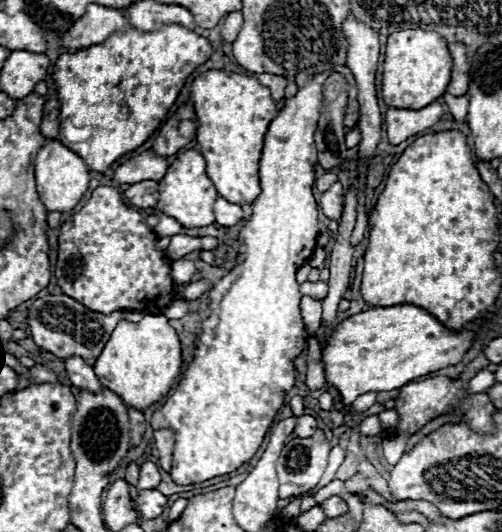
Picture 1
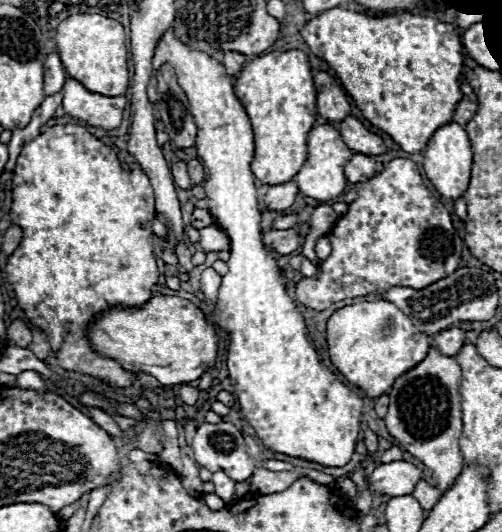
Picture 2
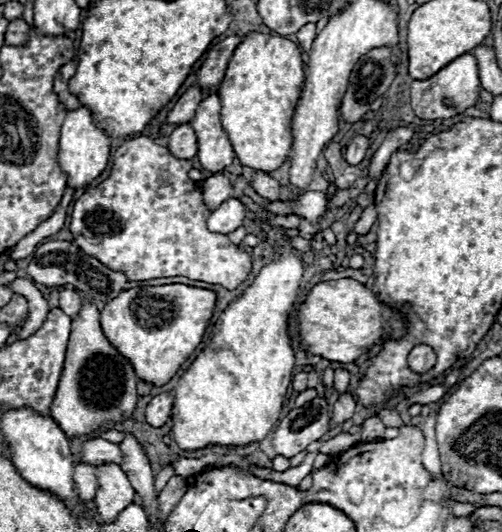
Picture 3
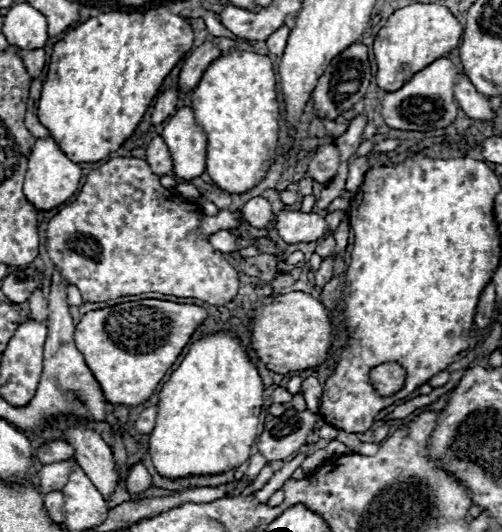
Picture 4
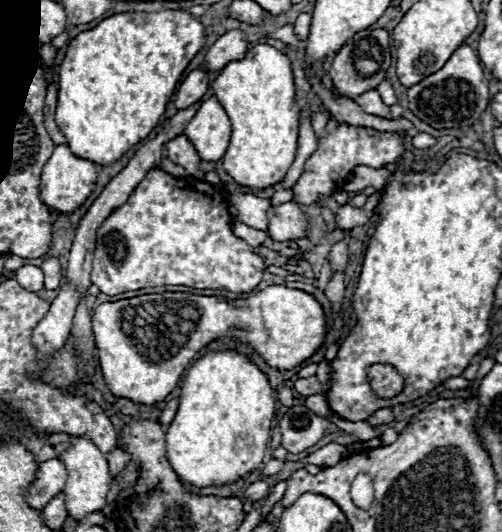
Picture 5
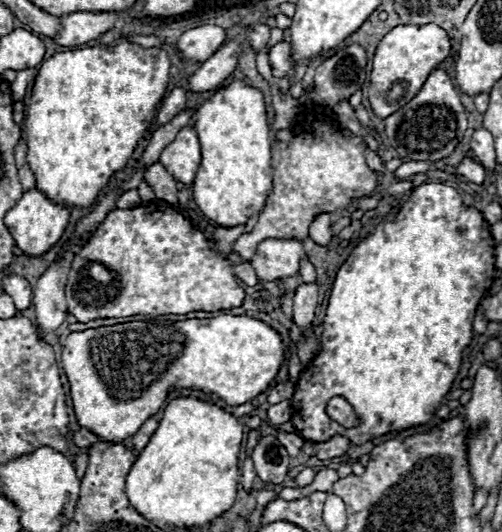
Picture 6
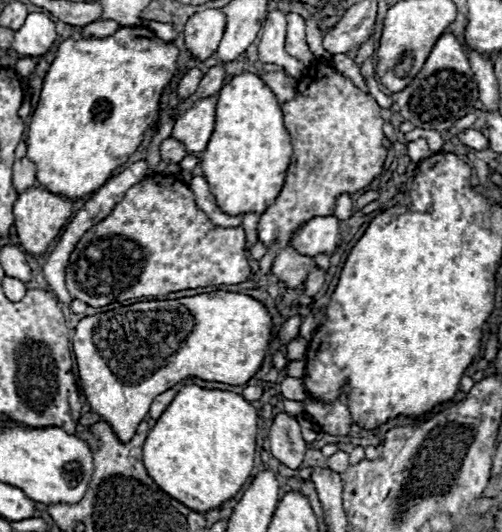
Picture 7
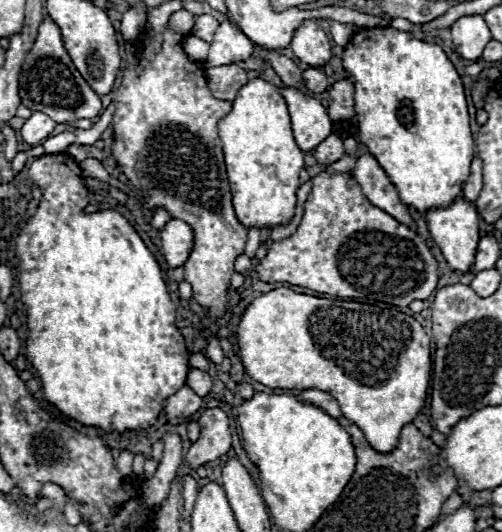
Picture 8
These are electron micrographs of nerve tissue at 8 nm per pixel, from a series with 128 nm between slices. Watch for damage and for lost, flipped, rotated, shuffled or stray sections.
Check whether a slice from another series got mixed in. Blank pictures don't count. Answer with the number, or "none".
none

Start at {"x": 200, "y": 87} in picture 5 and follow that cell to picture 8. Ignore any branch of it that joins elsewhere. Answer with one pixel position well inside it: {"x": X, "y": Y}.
{"x": 315, "y": 81}

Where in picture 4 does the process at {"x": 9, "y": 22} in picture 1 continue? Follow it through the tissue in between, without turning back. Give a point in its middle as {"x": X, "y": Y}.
{"x": 61, "y": 12}

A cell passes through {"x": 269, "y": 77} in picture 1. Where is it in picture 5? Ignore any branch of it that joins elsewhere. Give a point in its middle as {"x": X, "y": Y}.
{"x": 302, "y": 26}

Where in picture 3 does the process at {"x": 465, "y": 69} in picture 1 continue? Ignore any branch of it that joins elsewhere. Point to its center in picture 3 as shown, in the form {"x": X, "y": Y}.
{"x": 492, "y": 79}

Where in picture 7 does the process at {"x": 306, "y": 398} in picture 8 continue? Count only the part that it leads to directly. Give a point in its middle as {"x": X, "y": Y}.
{"x": 160, "y": 404}

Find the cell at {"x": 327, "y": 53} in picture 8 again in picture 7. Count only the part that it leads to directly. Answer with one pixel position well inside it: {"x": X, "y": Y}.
{"x": 204, "y": 32}

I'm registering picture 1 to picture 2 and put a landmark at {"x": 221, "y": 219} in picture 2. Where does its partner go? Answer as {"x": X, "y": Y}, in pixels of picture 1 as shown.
{"x": 295, "y": 238}

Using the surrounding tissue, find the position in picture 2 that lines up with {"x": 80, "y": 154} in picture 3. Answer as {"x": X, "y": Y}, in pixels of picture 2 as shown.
{"x": 454, "y": 179}

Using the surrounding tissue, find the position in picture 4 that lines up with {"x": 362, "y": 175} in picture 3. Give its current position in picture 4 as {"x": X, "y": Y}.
{"x": 333, "y": 189}

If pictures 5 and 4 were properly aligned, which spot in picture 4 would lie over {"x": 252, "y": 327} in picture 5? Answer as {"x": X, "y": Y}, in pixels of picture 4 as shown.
{"x": 237, "y": 333}

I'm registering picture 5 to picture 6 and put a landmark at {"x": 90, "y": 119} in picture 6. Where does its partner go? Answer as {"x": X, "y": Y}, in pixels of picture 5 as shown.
{"x": 119, "y": 89}

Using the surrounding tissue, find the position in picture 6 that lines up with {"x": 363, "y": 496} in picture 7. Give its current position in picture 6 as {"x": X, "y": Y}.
{"x": 347, "y": 518}

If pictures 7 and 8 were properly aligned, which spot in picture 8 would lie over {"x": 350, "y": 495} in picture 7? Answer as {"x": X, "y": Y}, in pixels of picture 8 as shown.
{"x": 152, "y": 492}

